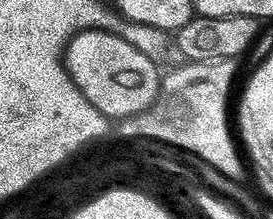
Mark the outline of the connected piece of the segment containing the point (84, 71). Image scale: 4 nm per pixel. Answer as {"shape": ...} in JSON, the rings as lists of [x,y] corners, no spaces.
{"shape":[[[89,28],[78,32],[66,44],[66,73],[76,82],[80,94],[96,106],[96,110],[114,117],[134,116],[143,112],[158,93],[160,71],[155,57],[144,54],[117,32]]]}

